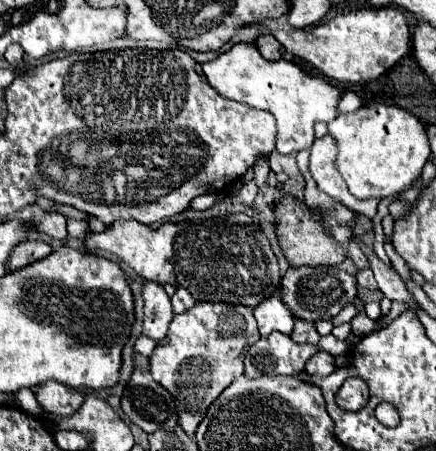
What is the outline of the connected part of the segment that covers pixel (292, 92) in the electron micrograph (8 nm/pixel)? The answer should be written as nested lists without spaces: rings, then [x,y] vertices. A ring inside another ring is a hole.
[[[237,43],[229,51],[221,53],[215,61],[203,63],[203,73],[213,89],[217,89],[223,97],[269,111],[275,117],[279,125],[275,149],[279,153],[297,153],[301,149],[309,149],[315,139],[313,125],[317,121],[327,123],[335,119],[337,103],[343,95],[343,89],[327,83],[323,77],[307,75],[291,61],[265,61],[261,53],[257,53],[257,49],[249,43]]]

